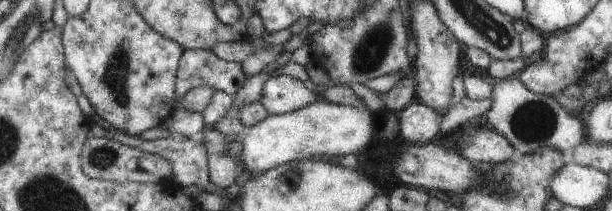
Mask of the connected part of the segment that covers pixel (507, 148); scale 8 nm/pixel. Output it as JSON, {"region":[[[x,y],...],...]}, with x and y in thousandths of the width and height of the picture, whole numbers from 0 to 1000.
{"region":[[[794,597],[778,602],[771,621],[771,640],[766,654],[760,654],[760,673],[753,682],[750,706],[752,735],[770,768],[783,773],[809,773],[819,777],[838,754],[840,711],[835,678],[815,630],[796,611]]]}

